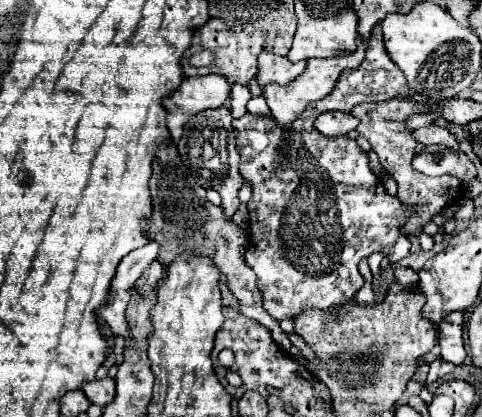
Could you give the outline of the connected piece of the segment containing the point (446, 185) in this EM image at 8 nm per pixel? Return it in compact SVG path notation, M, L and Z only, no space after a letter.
M390 99L390 101L378 101L378 103L362 103L362 105L356 105L352 109L352 115L360 119L360 125L358 125L358 133L362 137L368 139L368 143L372 145L372 149L376 151L376 155L380 157L380 163L382 167L394 177L394 181L398 183L398 197L402 197L402 203L410 205L410 207L422 207L418 209L418 213L414 217L410 217L406 221L406 225L402 227L402 233L406 237L414 235L418 229L422 229L426 223L432 221L434 215L438 215L442 209L454 205L456 201L460 201L464 197L464 191L462 191L462 181L458 177L452 177L452 175L444 175L444 177L426 177L418 171L412 169L412 155L414 155L414 149L418 145L416 137L414 137L414 131L410 131L406 127L406 121L408 117L412 117L414 113L422 113L422 103L416 103L416 101L400 101L400 99Z

